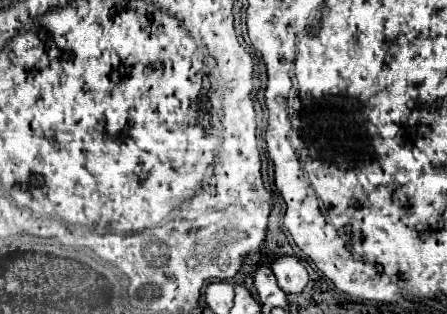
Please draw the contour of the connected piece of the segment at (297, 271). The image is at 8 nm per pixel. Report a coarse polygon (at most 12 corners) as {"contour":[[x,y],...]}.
{"contour":[[274,256],[270,268],[286,294],[300,294],[308,272],[296,256]]}

